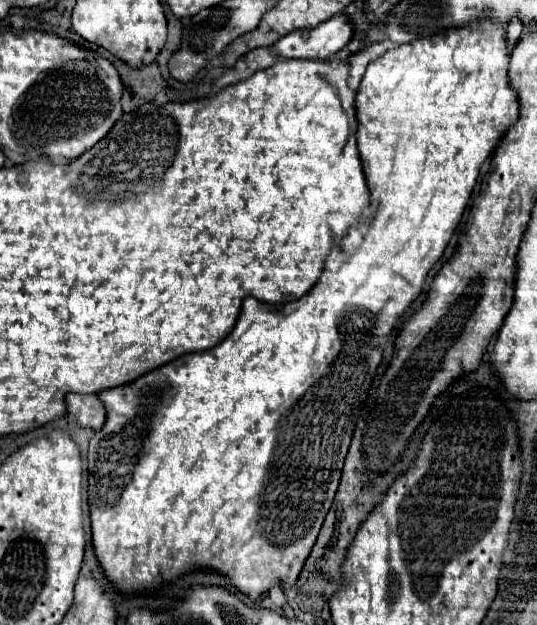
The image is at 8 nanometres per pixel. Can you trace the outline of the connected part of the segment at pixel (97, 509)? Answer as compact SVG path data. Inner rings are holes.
M490 16L478 18L474 20L474 24L468 24L464 28L448 28L430 38L420 38L394 50L386 50L378 60L370 62L356 94L358 150L370 188L370 208L366 209L366 218L354 224L340 240L338 248L332 250L332 254L326 259L322 276L312 286L312 290L296 302L288 304L268 304L256 300L254 296L248 296L242 302L242 312L234 330L218 346L204 352L184 354L124 386L98 392L98 398L106 408L106 422L102 430L92 436L88 450L88 502L92 518L92 542L98 544L98 540L102 540L102 532L110 532L110 536L114 536L114 544L126 544L126 552L96 552L108 580L120 592L134 594L158 588L162 584L160 580L170 582L172 578L194 568L214 568L226 574L230 578L230 584L236 586L236 590L246 592L252 600L256 600L264 590L270 590L278 582L294 584L336 496L344 458L348 454L356 422L368 400L376 370L382 362L382 354L390 342L390 334L402 314L420 296L428 272L444 254L476 186L480 166L494 152L506 130L518 120L518 90L512 88L508 78L510 52L504 34L506 26L502 26L500 22L492 20Z

